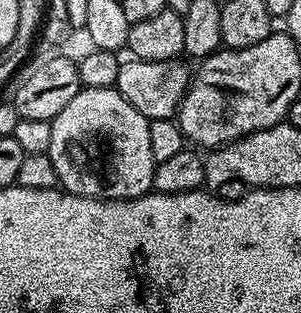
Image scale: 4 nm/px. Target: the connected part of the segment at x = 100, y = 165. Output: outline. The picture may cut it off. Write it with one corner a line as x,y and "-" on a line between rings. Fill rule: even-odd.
82,87
81,91
75,94
75,98
71,98
71,102
67,102
67,106
63,106
63,110
59,110
57,117
51,122
51,146
47,154
51,158
51,163
55,166
58,185
60,185
64,191
75,194
76,196
100,196
102,200
133,200
136,196
146,195
146,193
153,188
155,161
151,154
149,121
145,119
143,114
139,114
139,110
135,110
135,106
131,106
131,102
127,102
127,98
121,96
121,93
117,91
116,87

